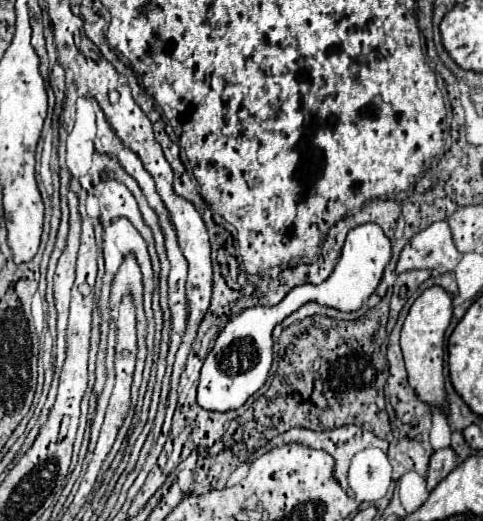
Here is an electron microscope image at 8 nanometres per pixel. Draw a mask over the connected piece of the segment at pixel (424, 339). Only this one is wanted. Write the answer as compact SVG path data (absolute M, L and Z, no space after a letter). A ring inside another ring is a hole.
M439 285L427 287L411 305L407 319L401 329L401 349L409 373L411 387L427 401L429 405L439 405L445 409L443 397L443 345L445 345L445 331L453 317L453 297Z

